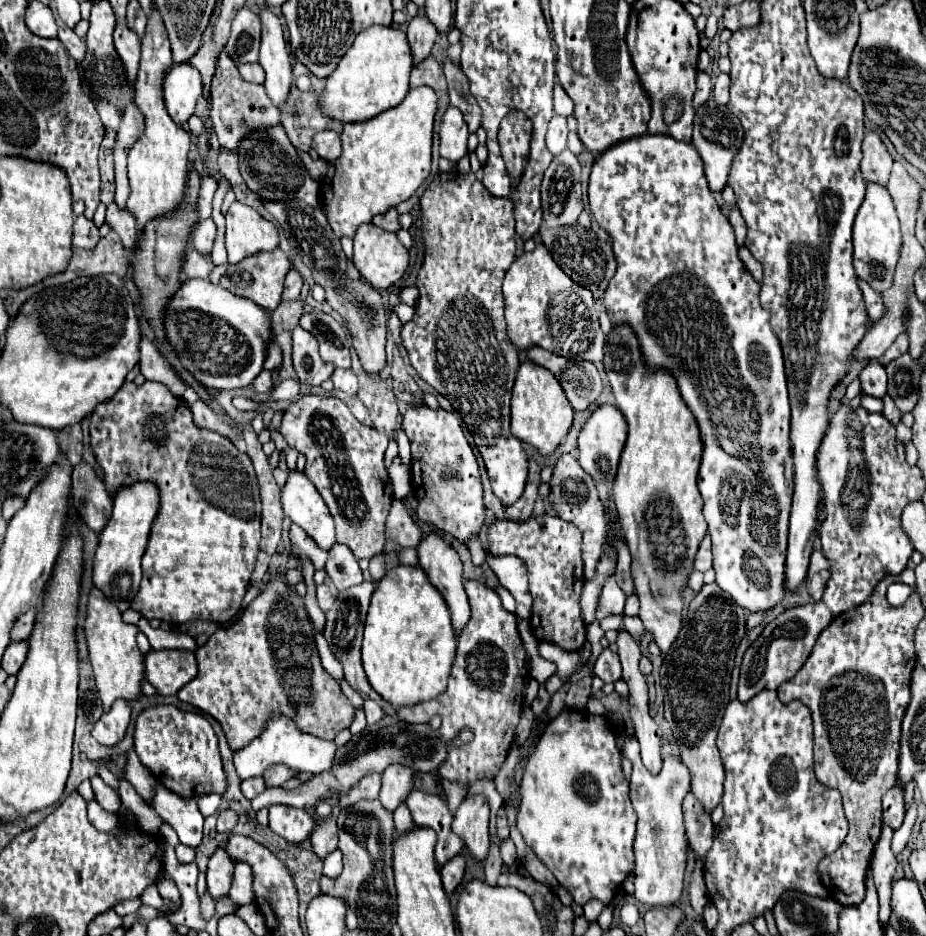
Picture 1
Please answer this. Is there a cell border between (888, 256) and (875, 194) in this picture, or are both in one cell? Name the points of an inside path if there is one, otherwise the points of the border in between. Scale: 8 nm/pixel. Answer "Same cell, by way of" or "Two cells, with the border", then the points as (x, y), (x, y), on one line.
Same cell, by way of (886, 239)

